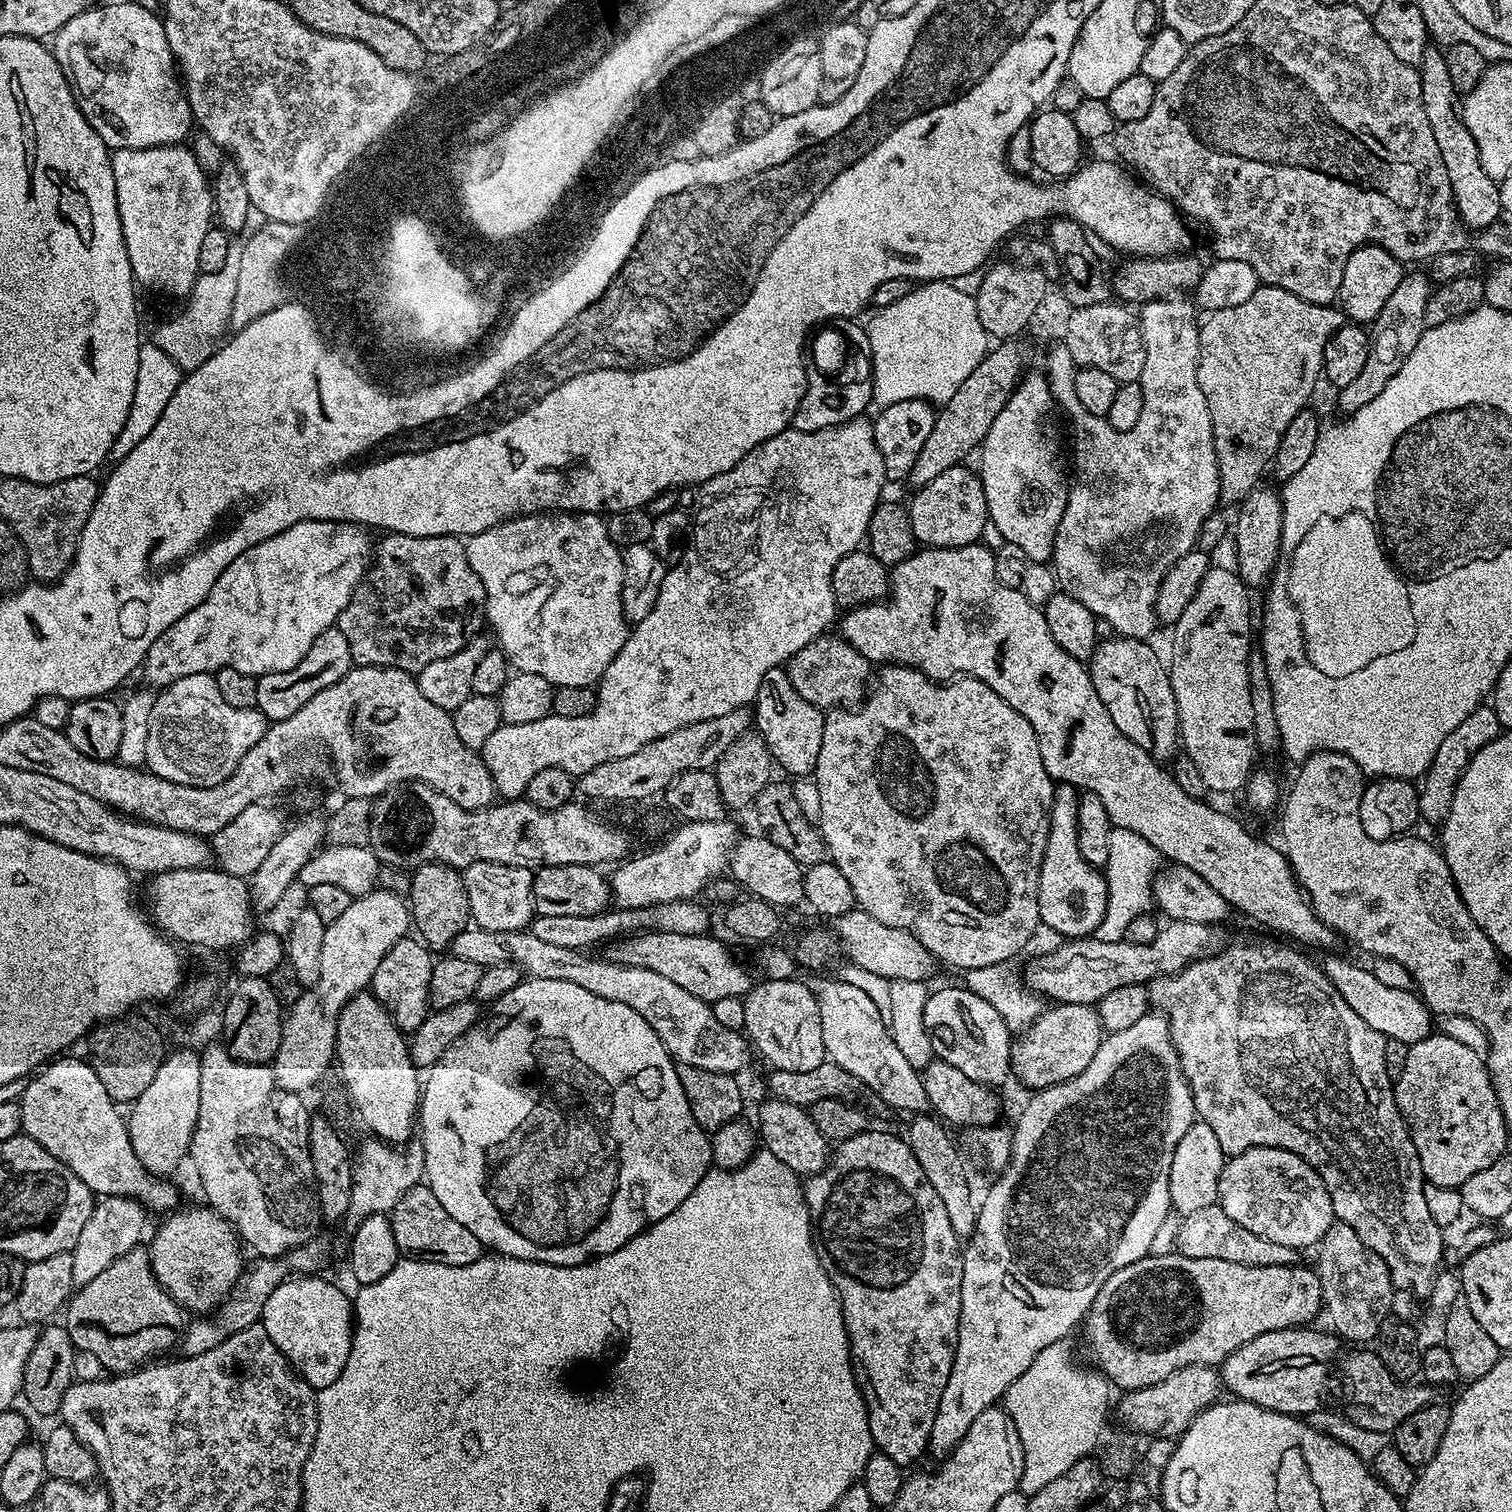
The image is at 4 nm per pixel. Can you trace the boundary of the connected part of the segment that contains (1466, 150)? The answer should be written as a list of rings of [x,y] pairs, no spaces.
[[[1425,51],[1418,71],[1422,86],[1422,106],[1426,106],[1426,119],[1430,121],[1430,130],[1434,130],[1434,142],[1438,142],[1438,151],[1442,153],[1442,162],[1446,166],[1446,175],[1450,177],[1450,190],[1456,203],[1456,212],[1460,222],[1468,230],[1489,228],[1501,219],[1500,185],[1482,170],[1482,158],[1478,158],[1478,146],[1466,130],[1461,112],[1462,100],[1450,82],[1450,73],[1446,71],[1444,52]]]

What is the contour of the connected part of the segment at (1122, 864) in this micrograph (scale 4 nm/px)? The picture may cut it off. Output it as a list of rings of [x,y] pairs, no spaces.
[[[1113,827],[1110,834],[1110,858],[1106,865],[1108,882],[1108,901],[1106,914],[1100,925],[1096,927],[1095,939],[1102,942],[1114,942],[1125,939],[1129,934],[1128,927],[1139,918],[1143,912],[1153,911],[1152,881],[1161,867],[1162,857],[1142,834],[1134,834],[1134,830]]]

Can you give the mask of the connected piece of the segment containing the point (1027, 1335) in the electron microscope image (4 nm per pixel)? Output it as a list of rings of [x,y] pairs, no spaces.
[[[1149,1014],[1138,1018],[1134,1026],[1126,1030],[1118,1030],[1105,1035],[1098,1046],[1098,1054],[1090,1061],[1090,1066],[1082,1070],[1074,1078],[1049,1088],[1041,1088],[1036,1096],[1024,1108],[1020,1121],[1014,1125],[1012,1136],[1012,1153],[1003,1171],[995,1178],[992,1189],[979,1201],[976,1213],[976,1232],[967,1241],[963,1249],[964,1265],[962,1266],[962,1310],[958,1322],[958,1350],[954,1354],[954,1366],[950,1370],[950,1378],[946,1381],[946,1390],[942,1390],[942,1402],[938,1402],[938,1414],[934,1414],[934,1426],[930,1430],[928,1452],[943,1458],[952,1452],[958,1442],[974,1426],[974,1418],[982,1414],[982,1410],[993,1407],[1004,1396],[1009,1386],[1026,1373],[1034,1358],[1052,1343],[1063,1341],[1076,1323],[1085,1319],[1091,1304],[1107,1280],[1115,1271],[1124,1266],[1138,1262],[1151,1250],[1151,1242],[1162,1226],[1163,1220],[1170,1216],[1170,1162],[1174,1162],[1174,1150],[1182,1140],[1182,1134],[1194,1122],[1196,1107],[1192,1101],[1192,1091],[1184,1072],[1180,1069],[1180,1059],[1172,1044],[1172,1036],[1168,1032],[1168,1018],[1163,1014]]]

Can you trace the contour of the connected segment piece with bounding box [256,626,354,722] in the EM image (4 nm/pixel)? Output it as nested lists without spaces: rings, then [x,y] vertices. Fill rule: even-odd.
[[[335,626],[322,630],[322,634],[314,638],[314,646],[306,650],[306,658],[302,658],[302,662],[298,662],[294,670],[271,672],[257,679],[256,707],[268,722],[290,718],[290,714],[302,710],[302,706],[306,706],[306,702],[310,702],[310,698],[314,698],[318,690],[326,690],[326,686],[334,686],[334,682],[342,679],[353,667],[350,642],[346,642],[346,634],[342,634],[342,630]]]

